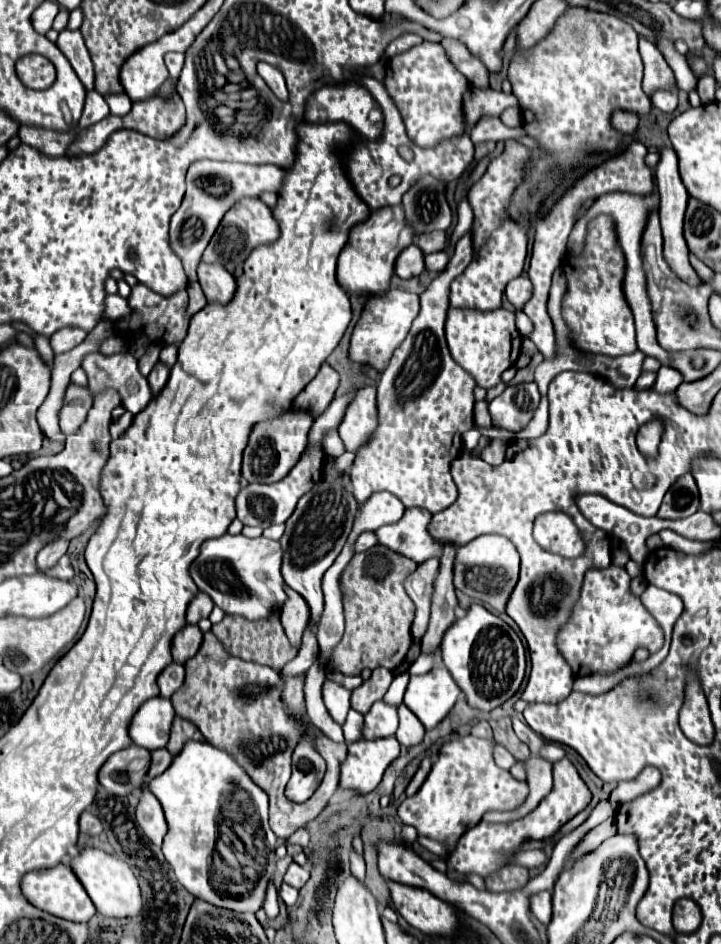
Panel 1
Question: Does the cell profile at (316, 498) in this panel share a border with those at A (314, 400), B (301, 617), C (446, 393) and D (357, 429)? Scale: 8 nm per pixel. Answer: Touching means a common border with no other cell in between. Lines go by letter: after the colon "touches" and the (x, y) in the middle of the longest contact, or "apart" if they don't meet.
A: apart
B: touches (302, 597)
C: touches (353, 497)
D: apart

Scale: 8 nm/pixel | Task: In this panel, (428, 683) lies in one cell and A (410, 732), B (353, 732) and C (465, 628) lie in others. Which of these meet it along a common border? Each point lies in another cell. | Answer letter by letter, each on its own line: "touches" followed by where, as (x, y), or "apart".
A: touches (415, 716)
B: apart
C: touches (451, 676)

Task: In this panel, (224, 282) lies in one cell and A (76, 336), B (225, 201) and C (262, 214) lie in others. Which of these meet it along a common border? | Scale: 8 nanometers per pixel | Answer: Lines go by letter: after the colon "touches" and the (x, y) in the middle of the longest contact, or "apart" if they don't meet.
A: apart
B: touches (196, 272)
C: touches (212, 263)

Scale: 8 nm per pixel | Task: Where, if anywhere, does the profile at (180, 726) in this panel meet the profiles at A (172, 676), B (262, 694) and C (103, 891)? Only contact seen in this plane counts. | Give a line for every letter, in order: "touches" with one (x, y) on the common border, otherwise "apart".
A: apart
B: touches (193, 724)
C: apart

